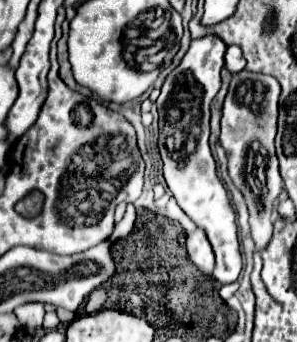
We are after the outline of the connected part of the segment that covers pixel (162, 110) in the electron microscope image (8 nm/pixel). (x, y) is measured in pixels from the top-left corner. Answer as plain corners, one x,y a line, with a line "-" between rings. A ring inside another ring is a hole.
215,35
193,39
189,51
181,59
161,87
157,99
159,109
159,151
163,157
163,173
169,185
169,191
177,199
179,207
207,231
209,243
215,251
215,271
213,277
221,283
233,283
241,273
241,253
237,241
237,223
235,211
227,197
223,183
217,177
217,165
209,149
209,109
211,101
221,89
221,69
223,55
227,47

